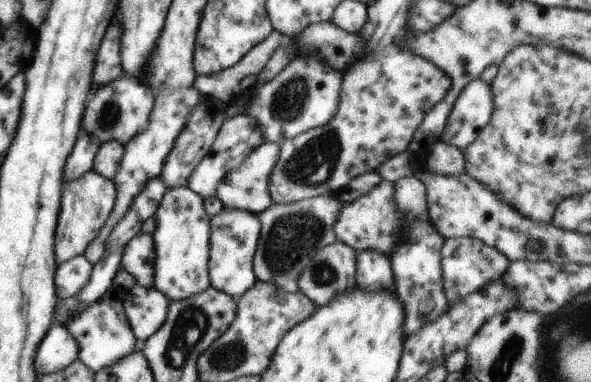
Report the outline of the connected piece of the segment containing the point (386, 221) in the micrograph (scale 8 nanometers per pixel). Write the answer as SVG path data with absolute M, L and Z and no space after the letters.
M381 182L381 186L377 186L369 194L344 204L337 222L334 224L337 242L345 243L357 252L377 250L377 252L389 256L395 250L395 246L401 242L401 236L403 236L401 214L397 210L397 204L393 202L393 194L395 194L395 184Z

